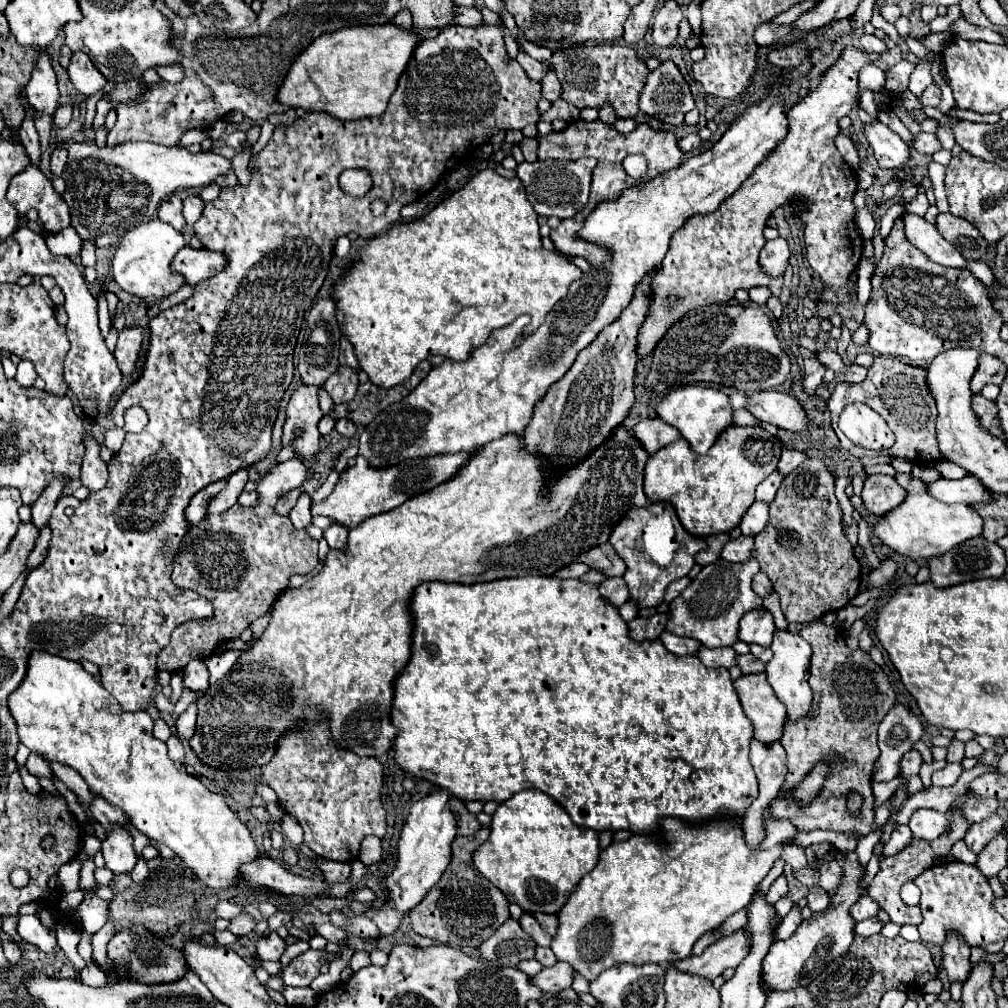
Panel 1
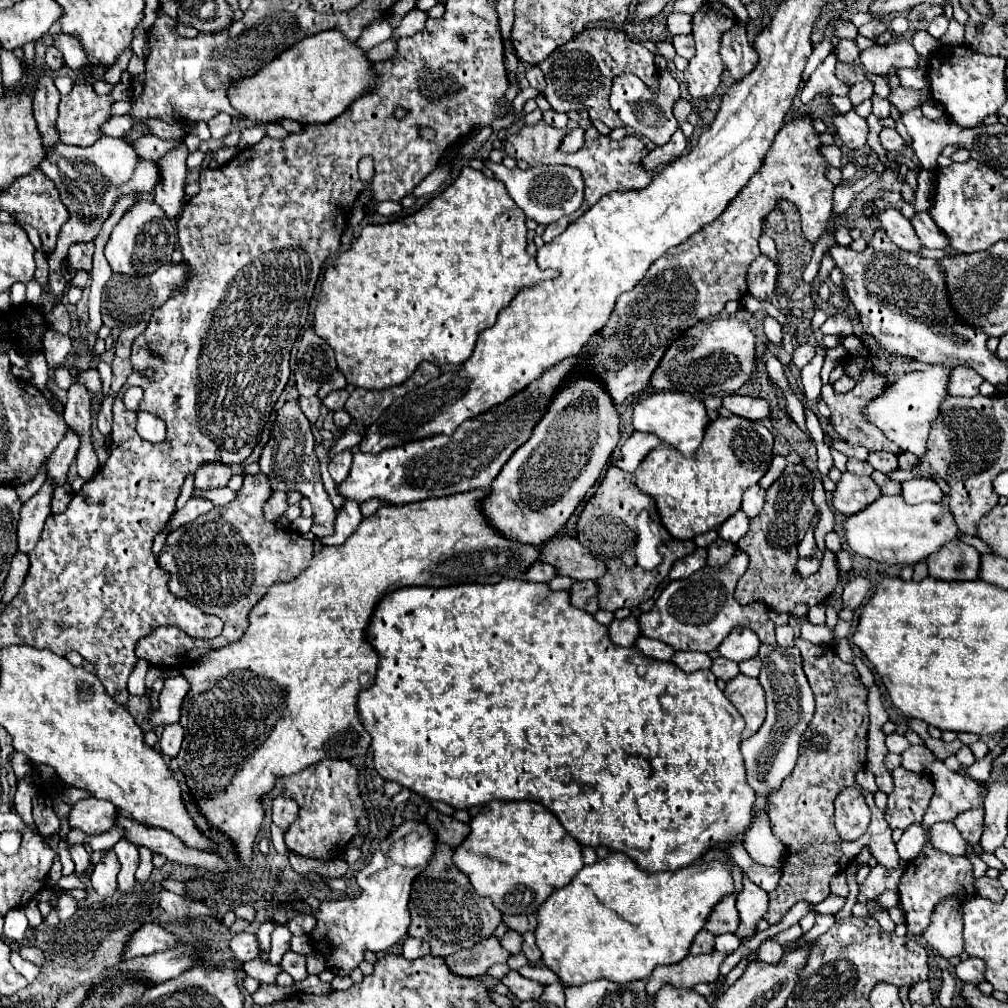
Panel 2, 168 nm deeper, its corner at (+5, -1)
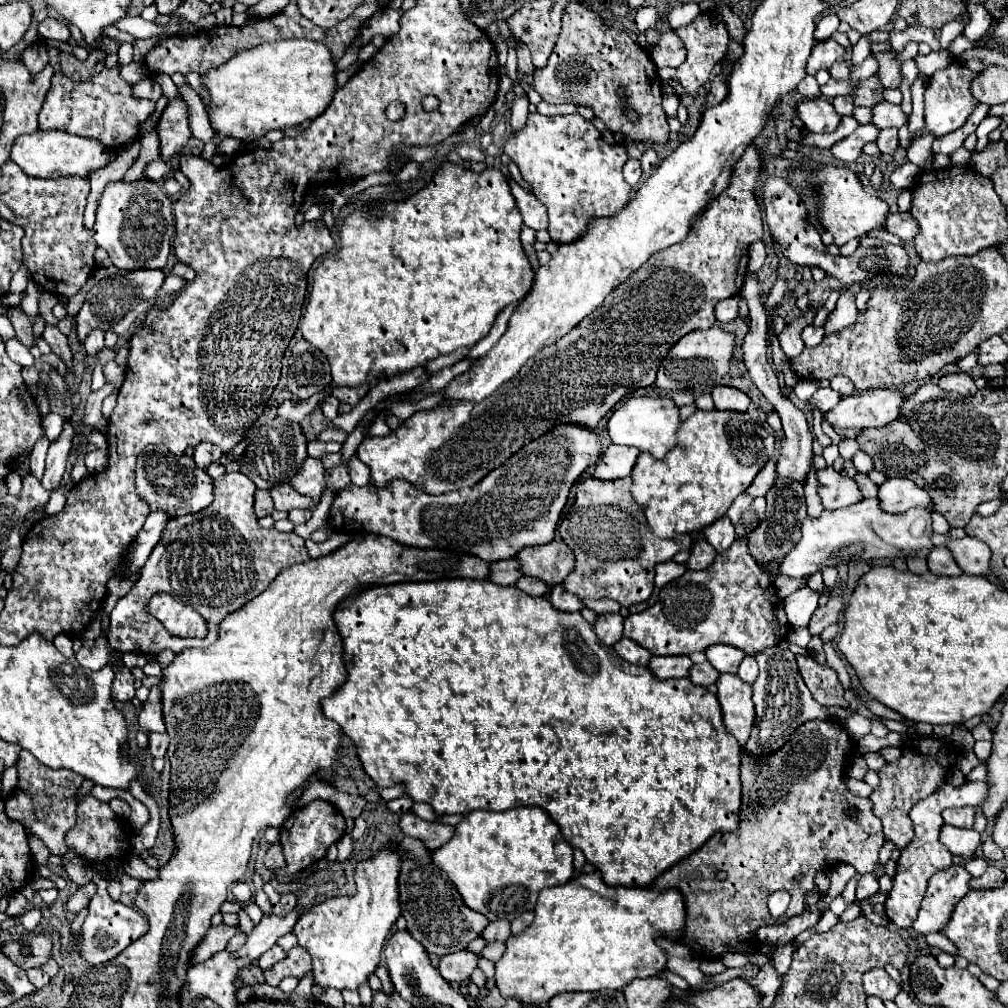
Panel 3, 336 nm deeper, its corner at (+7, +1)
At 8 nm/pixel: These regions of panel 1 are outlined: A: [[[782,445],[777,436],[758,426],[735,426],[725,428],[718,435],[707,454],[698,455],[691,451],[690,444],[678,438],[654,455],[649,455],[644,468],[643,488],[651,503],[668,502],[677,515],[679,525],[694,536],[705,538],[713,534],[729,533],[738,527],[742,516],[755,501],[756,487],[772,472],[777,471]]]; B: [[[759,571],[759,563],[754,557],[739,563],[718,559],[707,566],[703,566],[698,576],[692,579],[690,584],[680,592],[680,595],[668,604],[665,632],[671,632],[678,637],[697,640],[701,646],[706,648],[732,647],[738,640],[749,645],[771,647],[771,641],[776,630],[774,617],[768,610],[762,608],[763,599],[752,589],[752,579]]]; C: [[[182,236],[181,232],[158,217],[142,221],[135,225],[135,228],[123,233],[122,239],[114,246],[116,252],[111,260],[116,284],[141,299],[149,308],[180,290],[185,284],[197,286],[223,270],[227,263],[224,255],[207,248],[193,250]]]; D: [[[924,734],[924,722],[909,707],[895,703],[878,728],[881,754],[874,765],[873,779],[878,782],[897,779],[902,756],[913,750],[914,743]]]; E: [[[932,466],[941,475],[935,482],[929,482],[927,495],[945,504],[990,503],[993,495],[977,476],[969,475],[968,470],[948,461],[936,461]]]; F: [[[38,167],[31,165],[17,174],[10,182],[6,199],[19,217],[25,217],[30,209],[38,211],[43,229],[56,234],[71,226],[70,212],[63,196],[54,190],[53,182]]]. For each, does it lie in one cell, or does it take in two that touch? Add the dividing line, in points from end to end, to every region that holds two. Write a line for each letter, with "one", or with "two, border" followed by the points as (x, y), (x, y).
A: one
B: two, border (761, 608), (748, 611), (739, 620), (737, 629), (738, 639)
C: two, border (187, 245), (169, 263), (169, 268), (182, 279), (184, 285)
D: one
E: two, border (968, 475), (966, 474), (957, 479), (941, 477)
F: one

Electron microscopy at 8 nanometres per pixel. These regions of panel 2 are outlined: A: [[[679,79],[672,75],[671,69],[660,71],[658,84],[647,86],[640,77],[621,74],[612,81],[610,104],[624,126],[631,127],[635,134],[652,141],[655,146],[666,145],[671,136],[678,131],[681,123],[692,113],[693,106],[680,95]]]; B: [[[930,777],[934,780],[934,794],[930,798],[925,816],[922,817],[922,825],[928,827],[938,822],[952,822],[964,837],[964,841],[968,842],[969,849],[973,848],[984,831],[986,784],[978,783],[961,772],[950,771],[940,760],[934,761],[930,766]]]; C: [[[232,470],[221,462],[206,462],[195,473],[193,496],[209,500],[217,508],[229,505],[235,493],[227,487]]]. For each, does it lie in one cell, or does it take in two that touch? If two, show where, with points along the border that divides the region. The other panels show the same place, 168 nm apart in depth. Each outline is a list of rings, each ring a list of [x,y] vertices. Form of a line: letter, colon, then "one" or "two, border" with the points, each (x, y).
A: two, border (681, 96), (672, 105), (672, 114), (680, 123)
B: two, border (982, 807), (973, 807), (965, 810), (952, 822)
C: two, border (226, 486), (210, 488), (195, 490)

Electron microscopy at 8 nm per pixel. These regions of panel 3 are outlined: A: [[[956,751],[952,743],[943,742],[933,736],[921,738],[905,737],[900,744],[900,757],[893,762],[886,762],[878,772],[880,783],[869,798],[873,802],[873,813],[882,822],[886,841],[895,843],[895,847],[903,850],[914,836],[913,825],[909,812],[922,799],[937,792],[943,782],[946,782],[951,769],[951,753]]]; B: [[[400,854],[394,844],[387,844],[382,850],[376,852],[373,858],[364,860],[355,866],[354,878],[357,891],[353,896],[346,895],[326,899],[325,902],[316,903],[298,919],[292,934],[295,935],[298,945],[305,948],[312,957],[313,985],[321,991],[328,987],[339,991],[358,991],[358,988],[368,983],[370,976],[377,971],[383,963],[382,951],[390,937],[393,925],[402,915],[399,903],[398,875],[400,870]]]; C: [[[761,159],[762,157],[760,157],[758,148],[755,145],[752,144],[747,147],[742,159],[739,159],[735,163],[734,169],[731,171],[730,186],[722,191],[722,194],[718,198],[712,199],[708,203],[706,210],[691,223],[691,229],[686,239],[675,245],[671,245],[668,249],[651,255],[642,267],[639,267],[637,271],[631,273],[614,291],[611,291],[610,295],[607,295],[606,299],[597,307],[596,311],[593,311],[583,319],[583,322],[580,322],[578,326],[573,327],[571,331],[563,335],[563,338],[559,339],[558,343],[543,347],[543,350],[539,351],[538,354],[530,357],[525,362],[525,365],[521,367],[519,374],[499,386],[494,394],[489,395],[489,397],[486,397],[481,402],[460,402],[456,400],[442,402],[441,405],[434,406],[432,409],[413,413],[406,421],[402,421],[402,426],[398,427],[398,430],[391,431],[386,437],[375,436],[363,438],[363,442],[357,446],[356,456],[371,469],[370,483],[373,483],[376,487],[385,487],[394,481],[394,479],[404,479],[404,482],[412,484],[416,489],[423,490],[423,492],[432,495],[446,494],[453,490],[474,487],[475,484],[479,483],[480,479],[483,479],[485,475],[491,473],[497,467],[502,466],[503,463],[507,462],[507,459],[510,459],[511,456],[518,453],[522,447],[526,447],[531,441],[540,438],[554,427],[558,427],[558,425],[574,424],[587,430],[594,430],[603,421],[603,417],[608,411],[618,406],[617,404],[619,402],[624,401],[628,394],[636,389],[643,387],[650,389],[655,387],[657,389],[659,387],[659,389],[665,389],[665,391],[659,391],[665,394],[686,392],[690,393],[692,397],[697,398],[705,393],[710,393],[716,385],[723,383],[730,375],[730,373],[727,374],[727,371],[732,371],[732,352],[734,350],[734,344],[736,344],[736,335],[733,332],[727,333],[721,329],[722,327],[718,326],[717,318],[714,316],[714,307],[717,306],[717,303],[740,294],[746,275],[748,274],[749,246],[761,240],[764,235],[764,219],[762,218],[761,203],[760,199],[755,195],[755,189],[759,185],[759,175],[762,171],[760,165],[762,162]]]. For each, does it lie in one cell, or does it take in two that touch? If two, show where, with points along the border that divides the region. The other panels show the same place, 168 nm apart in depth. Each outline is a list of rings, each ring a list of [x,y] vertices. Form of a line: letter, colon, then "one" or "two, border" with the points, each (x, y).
A: one
B: one
C: two, border (716, 323), (706, 328), (696, 328), (687, 332), (666, 353), (656, 372), (654, 386)

